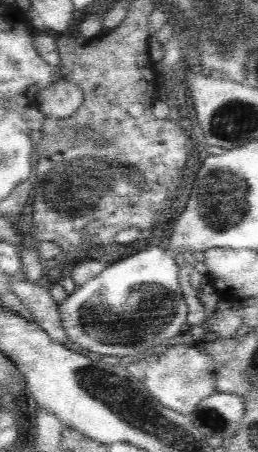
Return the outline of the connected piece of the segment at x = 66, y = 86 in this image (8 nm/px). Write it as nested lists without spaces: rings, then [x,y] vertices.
[[[61,79],[57,83],[47,85],[47,89],[39,91],[37,97],[37,109],[45,115],[45,117],[71,117],[73,113],[77,113],[77,109],[81,107],[81,103],[85,101],[85,91],[67,79]]]

